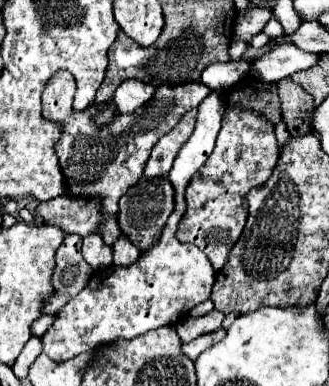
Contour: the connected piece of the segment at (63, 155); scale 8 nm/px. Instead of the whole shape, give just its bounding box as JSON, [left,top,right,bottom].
[43,72,211,216]

